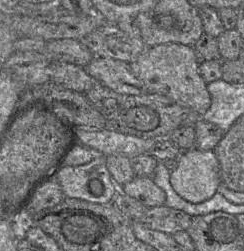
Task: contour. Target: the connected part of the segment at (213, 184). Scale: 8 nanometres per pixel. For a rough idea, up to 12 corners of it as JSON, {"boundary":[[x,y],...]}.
{"boundary":[[214,150],[182,151],[170,183],[188,202],[221,184]]}

